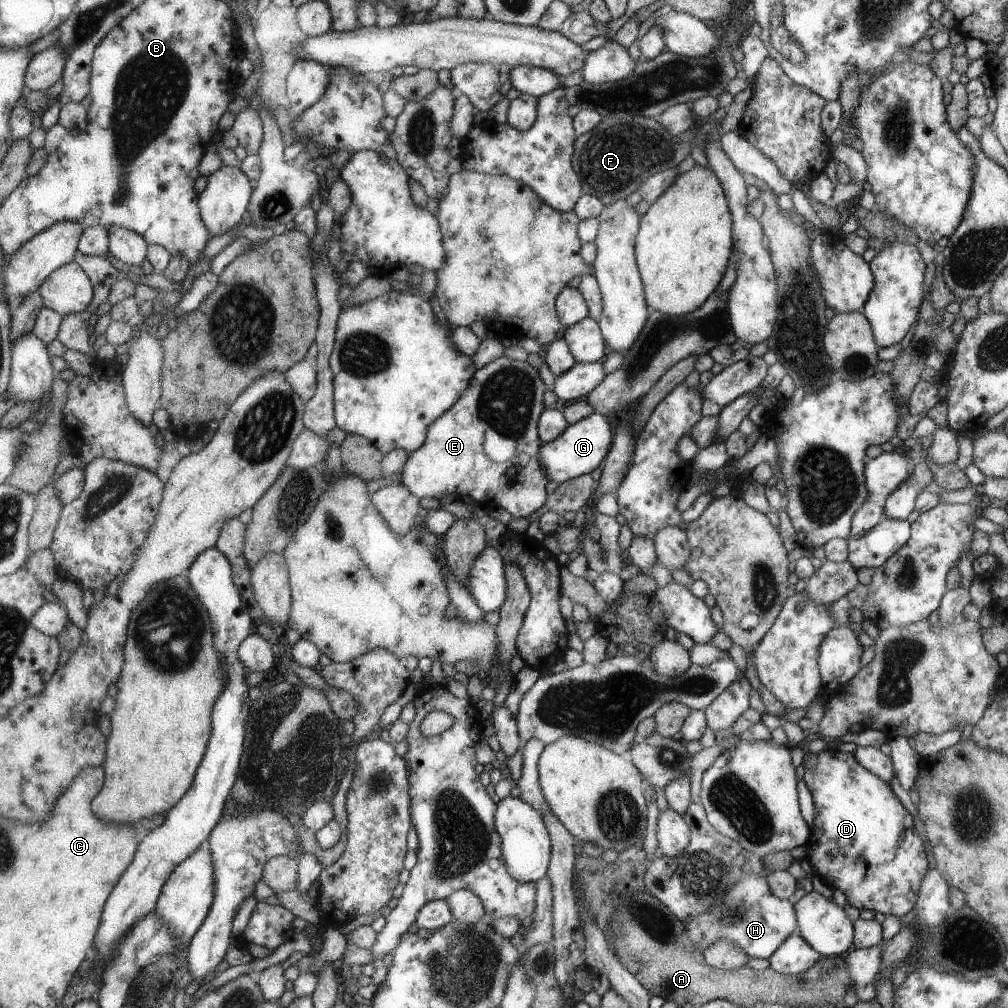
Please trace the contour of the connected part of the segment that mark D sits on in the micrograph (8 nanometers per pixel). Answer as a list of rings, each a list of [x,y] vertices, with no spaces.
[[[837,748],[818,754],[805,750],[802,761],[802,779],[811,793],[815,811],[804,857],[813,865],[809,873],[819,875],[832,890],[841,890],[846,901],[857,910],[870,910],[873,913],[880,912],[885,917],[900,918],[915,906],[918,890],[928,872],[923,842],[913,832],[909,812],[891,792],[887,781],[868,771],[853,753],[844,753]]]

